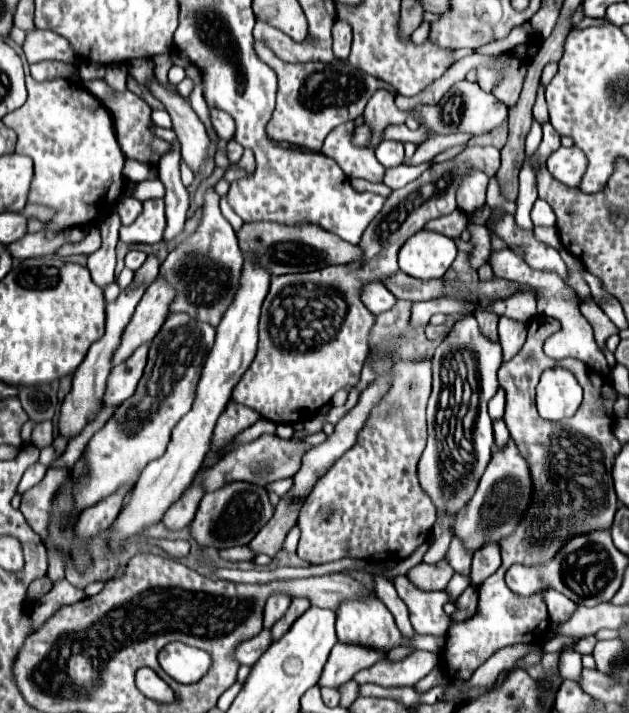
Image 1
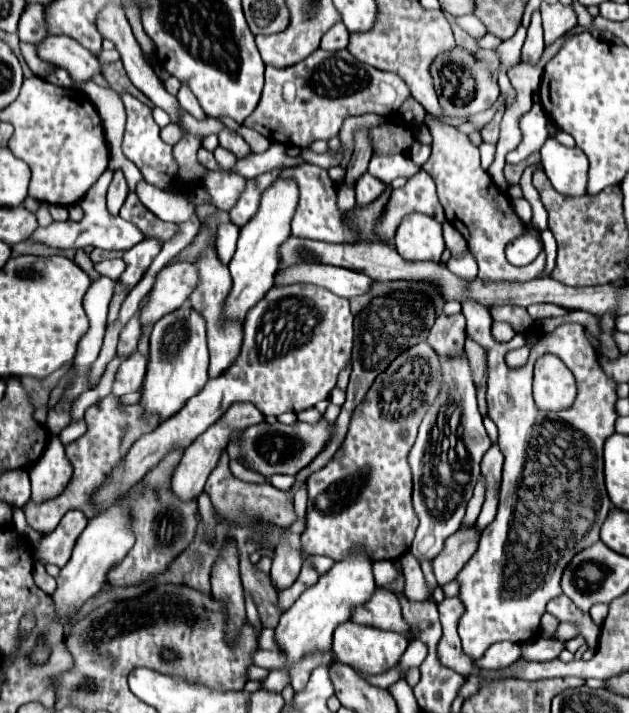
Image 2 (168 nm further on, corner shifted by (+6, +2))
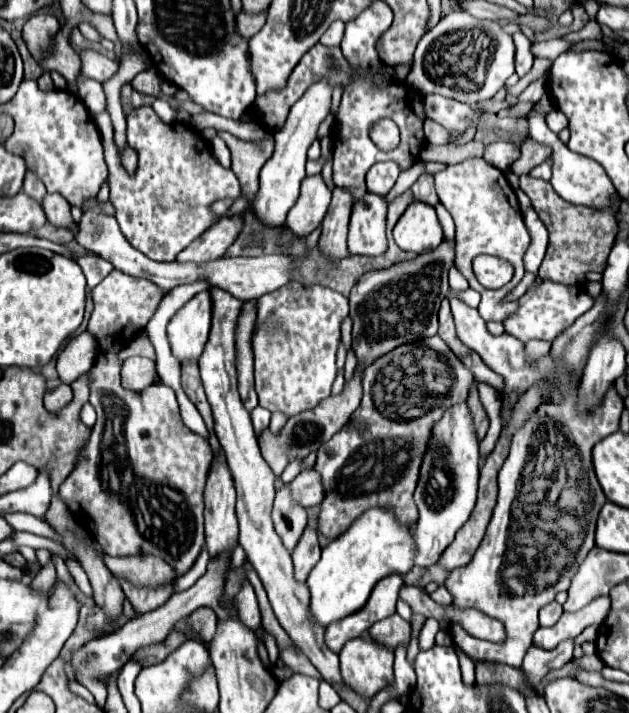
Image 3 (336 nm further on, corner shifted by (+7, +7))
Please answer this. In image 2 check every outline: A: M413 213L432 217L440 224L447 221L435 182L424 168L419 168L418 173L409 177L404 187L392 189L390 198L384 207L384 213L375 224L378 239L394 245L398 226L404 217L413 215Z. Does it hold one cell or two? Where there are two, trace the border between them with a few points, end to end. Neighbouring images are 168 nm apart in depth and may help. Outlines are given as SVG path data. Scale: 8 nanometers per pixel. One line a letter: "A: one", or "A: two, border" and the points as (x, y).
A: one

